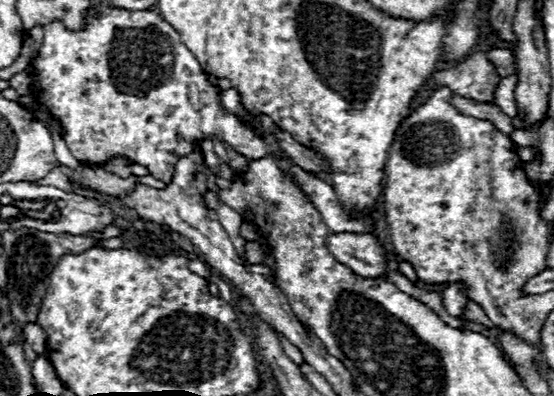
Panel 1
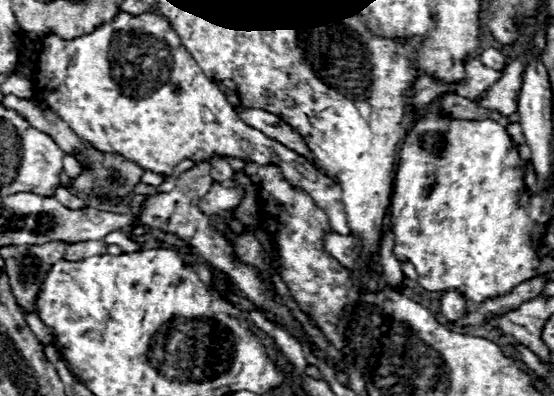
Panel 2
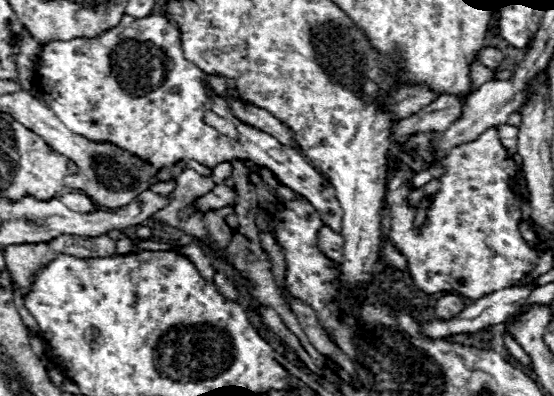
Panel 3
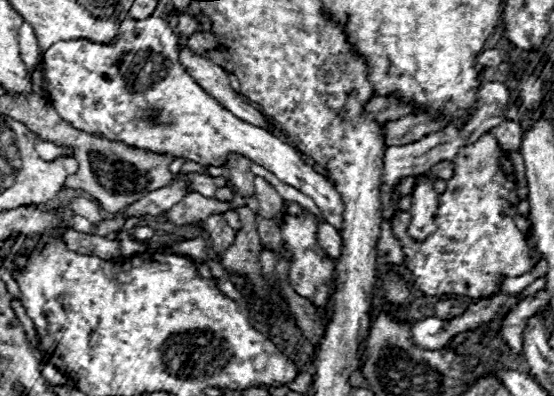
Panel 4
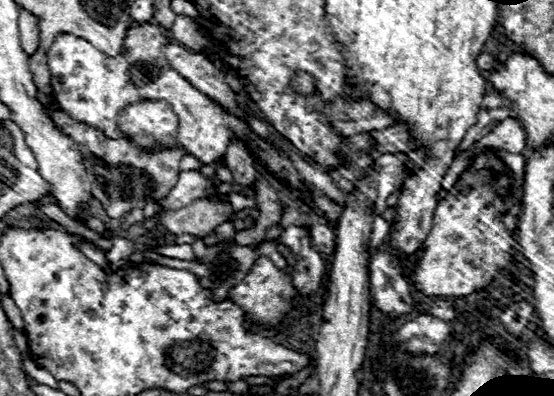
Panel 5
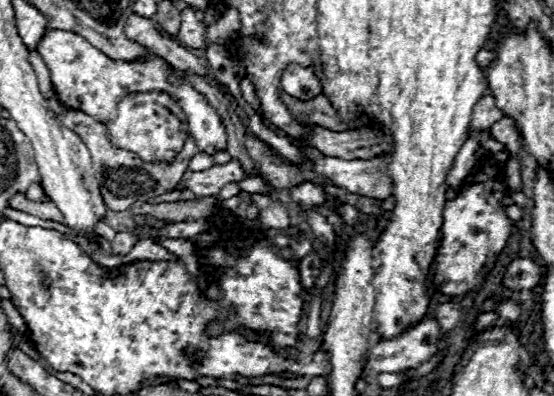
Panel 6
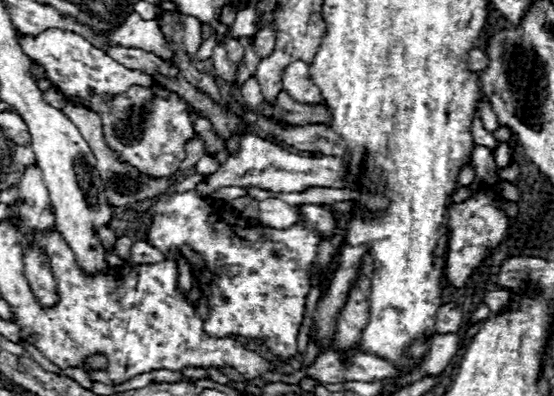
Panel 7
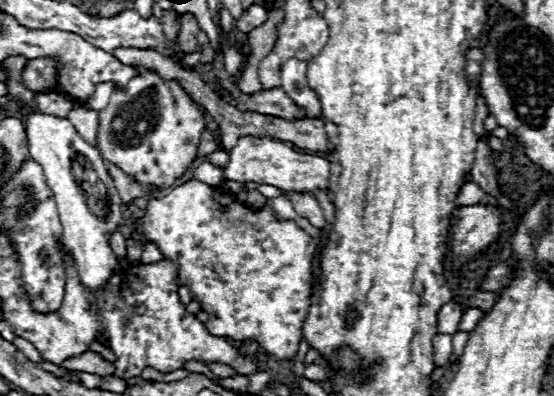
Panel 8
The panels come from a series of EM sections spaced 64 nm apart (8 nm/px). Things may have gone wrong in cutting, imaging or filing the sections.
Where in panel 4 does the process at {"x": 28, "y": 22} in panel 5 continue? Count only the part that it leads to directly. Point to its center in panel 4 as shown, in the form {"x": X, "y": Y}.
{"x": 31, "y": 51}

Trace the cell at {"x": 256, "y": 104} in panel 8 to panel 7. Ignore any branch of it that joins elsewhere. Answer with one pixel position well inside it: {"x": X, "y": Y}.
{"x": 298, "y": 115}

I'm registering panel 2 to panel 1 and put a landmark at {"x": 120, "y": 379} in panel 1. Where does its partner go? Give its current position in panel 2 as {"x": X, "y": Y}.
{"x": 131, "y": 376}

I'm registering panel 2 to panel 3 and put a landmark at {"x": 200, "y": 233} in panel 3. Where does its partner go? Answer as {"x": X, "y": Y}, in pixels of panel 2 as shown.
{"x": 197, "y": 233}

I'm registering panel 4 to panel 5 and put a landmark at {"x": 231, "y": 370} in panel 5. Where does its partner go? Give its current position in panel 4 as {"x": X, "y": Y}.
{"x": 234, "y": 372}

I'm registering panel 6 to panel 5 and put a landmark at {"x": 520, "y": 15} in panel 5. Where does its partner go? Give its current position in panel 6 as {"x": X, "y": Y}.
{"x": 523, "y": 10}

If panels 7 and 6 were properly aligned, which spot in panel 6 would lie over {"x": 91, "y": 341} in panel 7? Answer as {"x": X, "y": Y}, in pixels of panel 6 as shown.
{"x": 90, "y": 342}

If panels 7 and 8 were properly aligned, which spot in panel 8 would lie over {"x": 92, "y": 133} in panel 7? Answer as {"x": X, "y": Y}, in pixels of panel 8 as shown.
{"x": 92, "y": 136}

